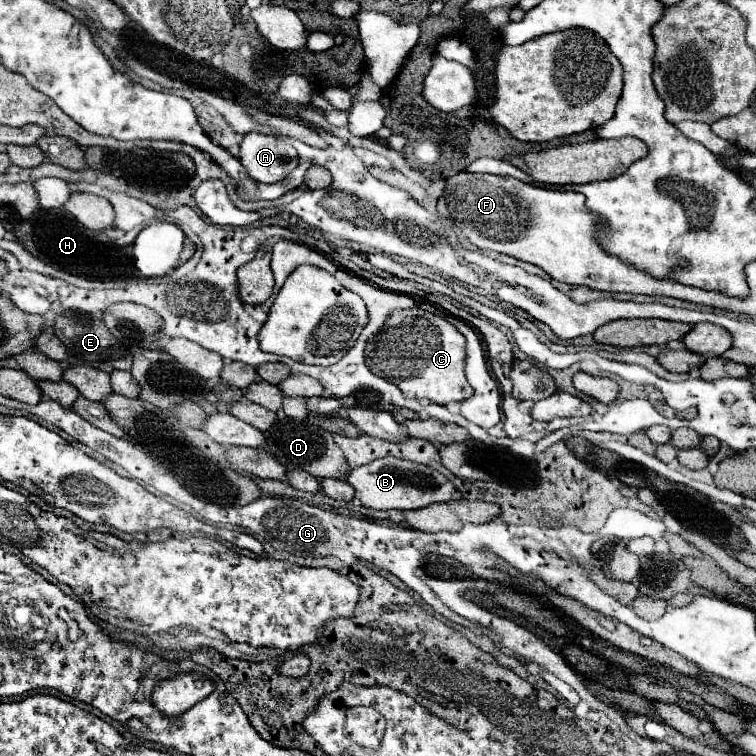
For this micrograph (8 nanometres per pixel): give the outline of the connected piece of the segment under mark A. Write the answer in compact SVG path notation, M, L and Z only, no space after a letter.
M247 133L239 155L245 171L259 183L279 183L299 163L297 151L283 139L263 133Z

